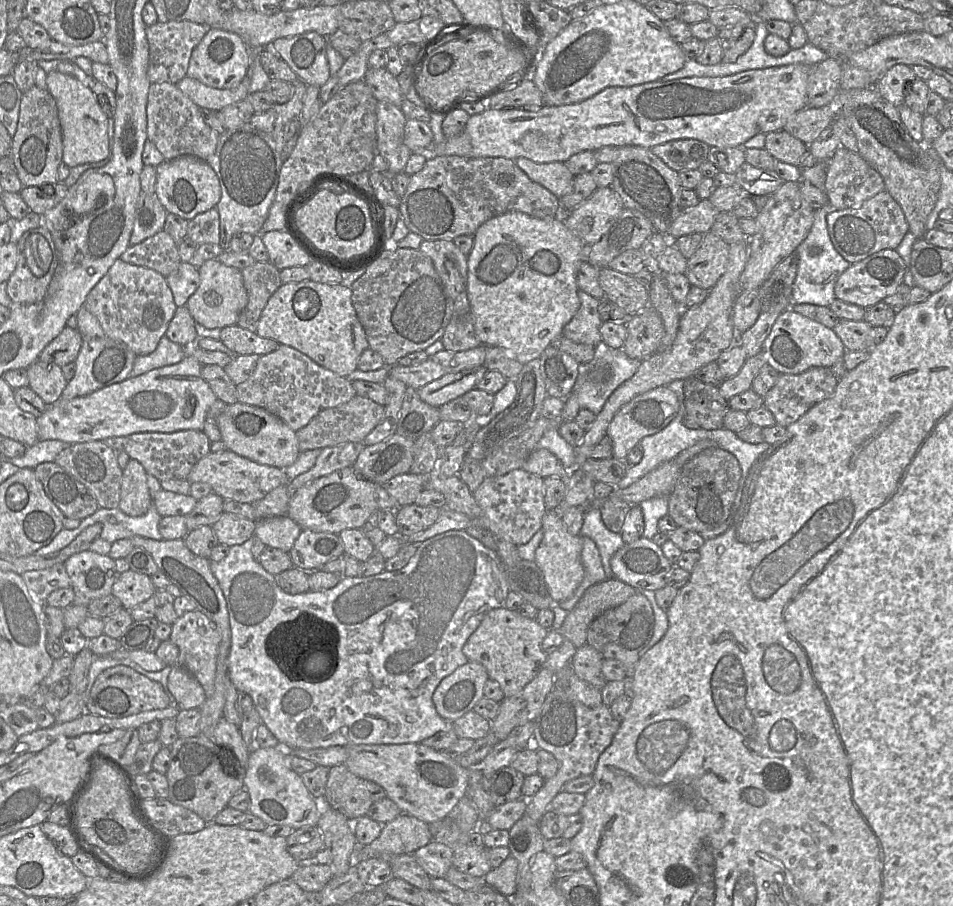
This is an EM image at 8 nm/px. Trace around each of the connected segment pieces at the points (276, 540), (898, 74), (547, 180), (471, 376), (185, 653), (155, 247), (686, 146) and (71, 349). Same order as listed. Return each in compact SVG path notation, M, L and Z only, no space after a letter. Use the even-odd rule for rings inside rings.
M275 516L255 521L255 536L265 546L289 552L302 529L289 516Z
M905 64L891 67L876 84L881 96L895 107L900 107L908 91L908 85L916 79L912 68Z
M523 157L514 161L532 181L545 187L558 199L573 191L574 175L563 162L537 163Z
M478 366L457 373L447 373L420 388L419 396L425 403L439 408L477 388L478 382L486 371L484 366Z
M198 610L186 612L172 624L170 640L178 646L177 664L192 673L203 687L206 699L214 691L220 632L216 624Z
M165 230L139 244L129 246L121 259L126 263L157 271L164 277L174 272L181 263L178 243Z
M679 139L656 145L651 152L676 172L696 170L708 161L710 146L696 139Z
M66 326L40 353L38 360L63 367L75 362L84 338L76 328Z

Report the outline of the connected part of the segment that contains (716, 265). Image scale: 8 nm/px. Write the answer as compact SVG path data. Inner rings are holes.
M712 232L704 234L702 243L687 259L684 275L691 286L709 291L725 271L729 245Z

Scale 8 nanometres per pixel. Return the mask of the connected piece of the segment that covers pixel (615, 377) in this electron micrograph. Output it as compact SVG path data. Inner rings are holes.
M602 341L597 346L597 354L589 363L582 365L571 394L577 399L580 409L588 409L596 416L602 411L611 394L638 370L640 360L629 358L623 348L614 349L604 346Z

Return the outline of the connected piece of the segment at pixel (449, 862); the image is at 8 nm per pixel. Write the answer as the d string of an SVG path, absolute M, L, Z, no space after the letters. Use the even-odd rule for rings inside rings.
M431 841L411 855L431 878L445 878L453 866L454 851L443 843Z

